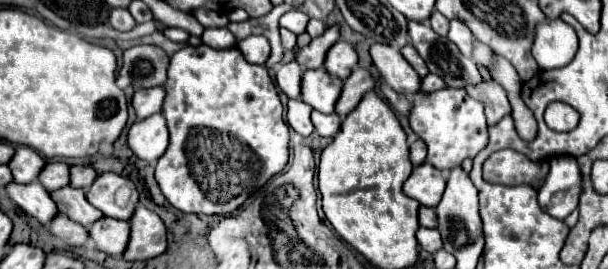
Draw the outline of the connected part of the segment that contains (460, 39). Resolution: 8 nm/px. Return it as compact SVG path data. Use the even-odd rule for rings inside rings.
M451 20L447 38L449 38L451 42L455 42L455 44L459 46L459 50L461 50L467 58L471 58L473 46L475 46L475 36L473 36L473 32L471 32L461 20Z

